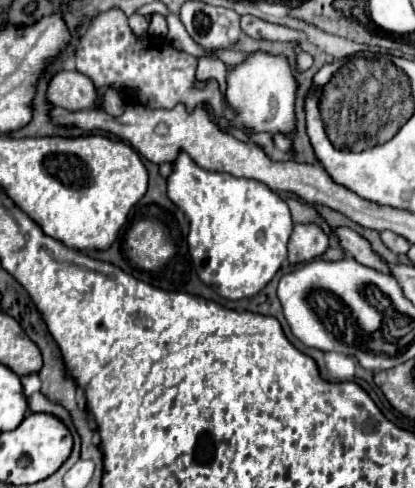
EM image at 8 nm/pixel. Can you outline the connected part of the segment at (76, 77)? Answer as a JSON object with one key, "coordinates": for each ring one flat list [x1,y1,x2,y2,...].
{"coordinates":[[60,70,48,80,48,100,66,110,90,110,96,104,96,88,80,72]]}

